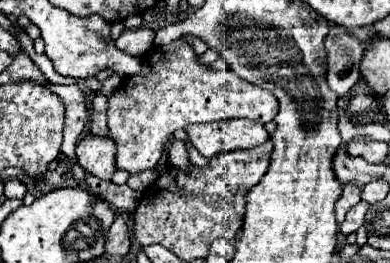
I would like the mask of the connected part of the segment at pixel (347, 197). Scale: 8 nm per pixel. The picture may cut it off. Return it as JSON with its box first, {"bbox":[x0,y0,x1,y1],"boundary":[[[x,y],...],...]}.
{"bbox":[336,184,360,224],"boundary":[[[346,184],[342,186],[342,198],[336,202],[336,222],[340,224],[346,216],[346,212],[360,202],[360,188],[356,184]]]}

